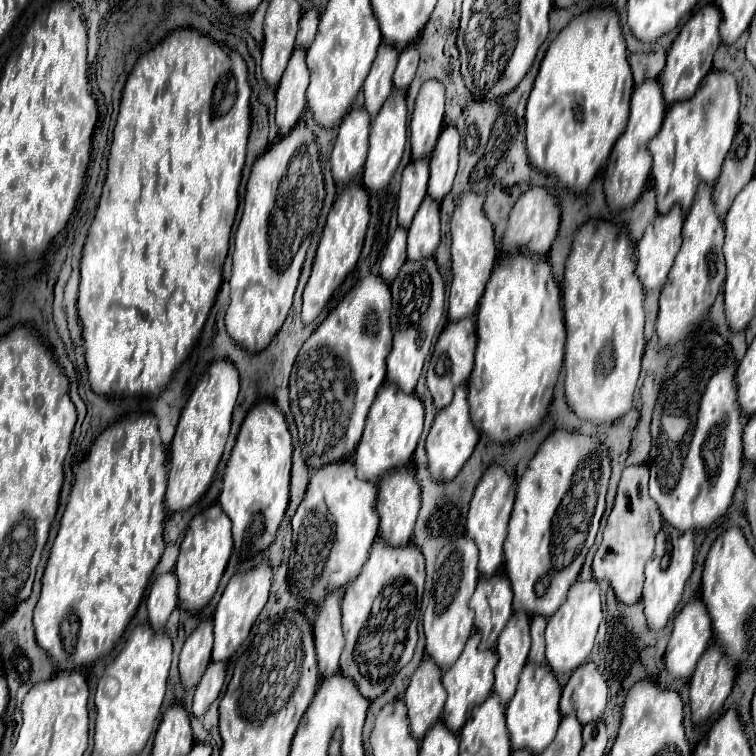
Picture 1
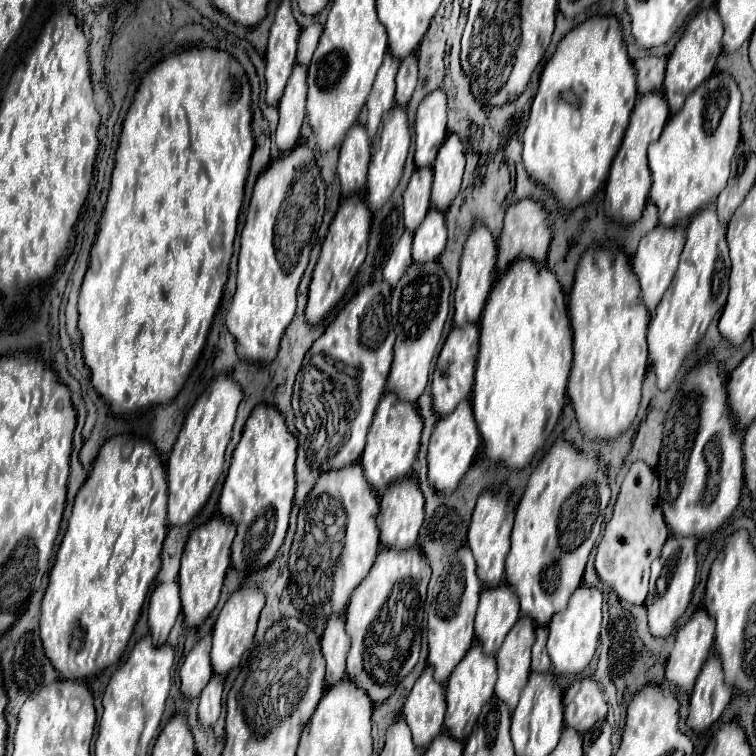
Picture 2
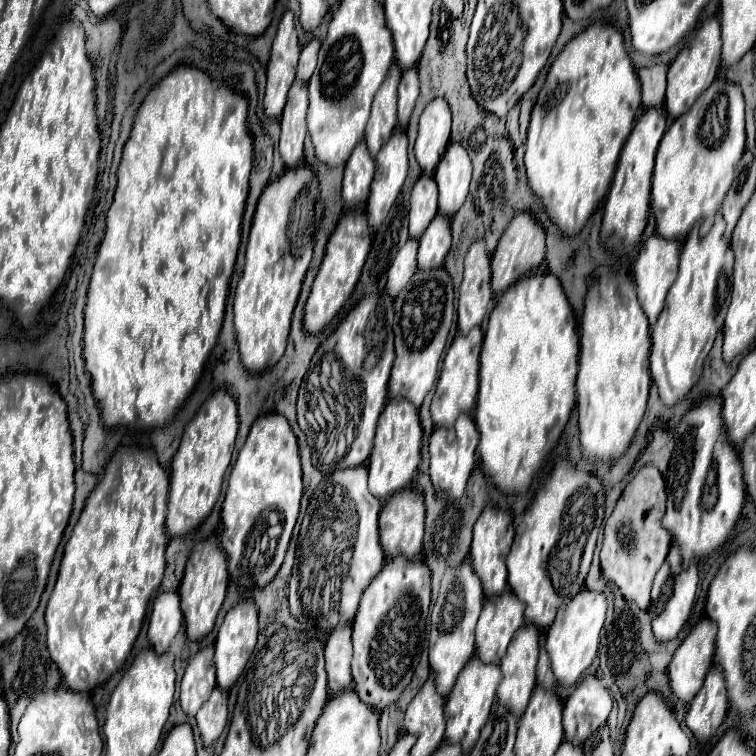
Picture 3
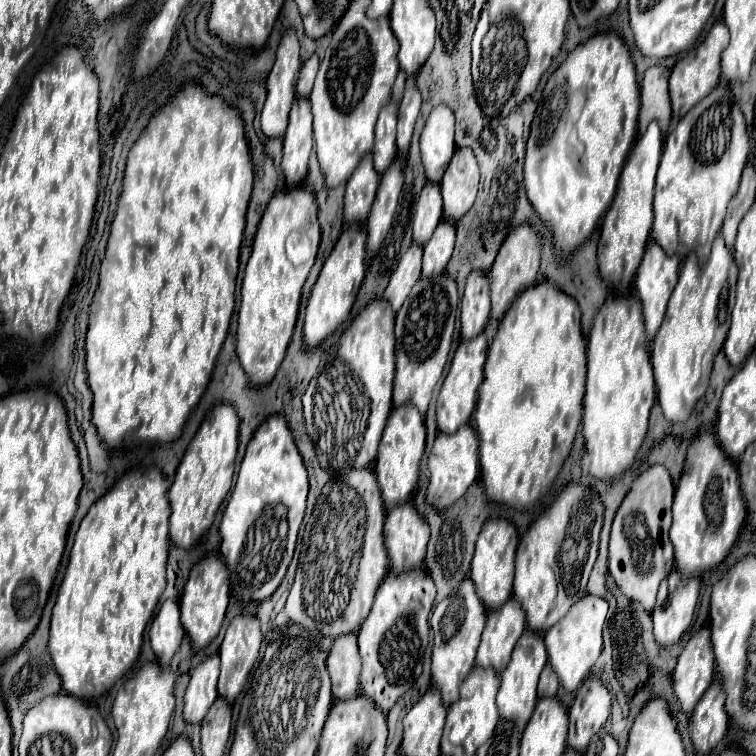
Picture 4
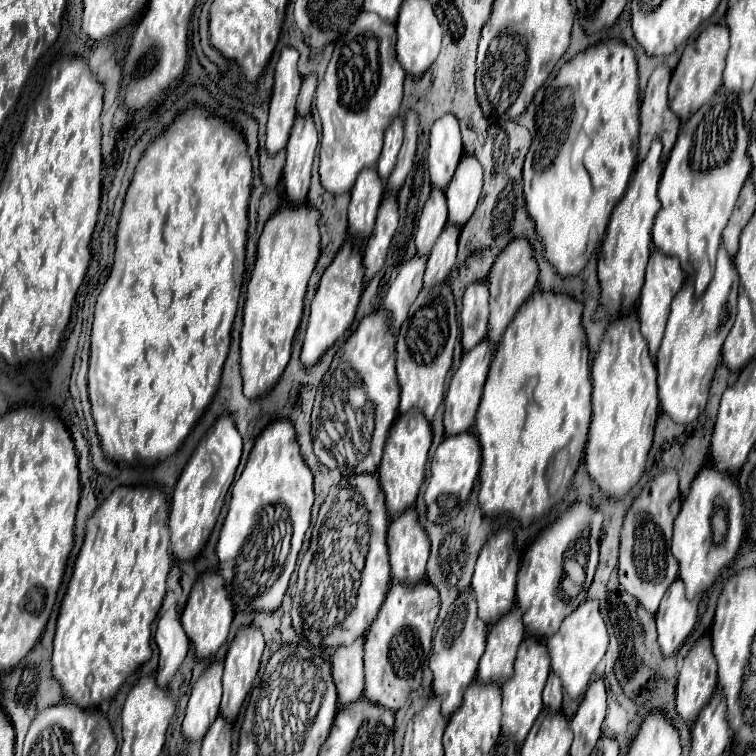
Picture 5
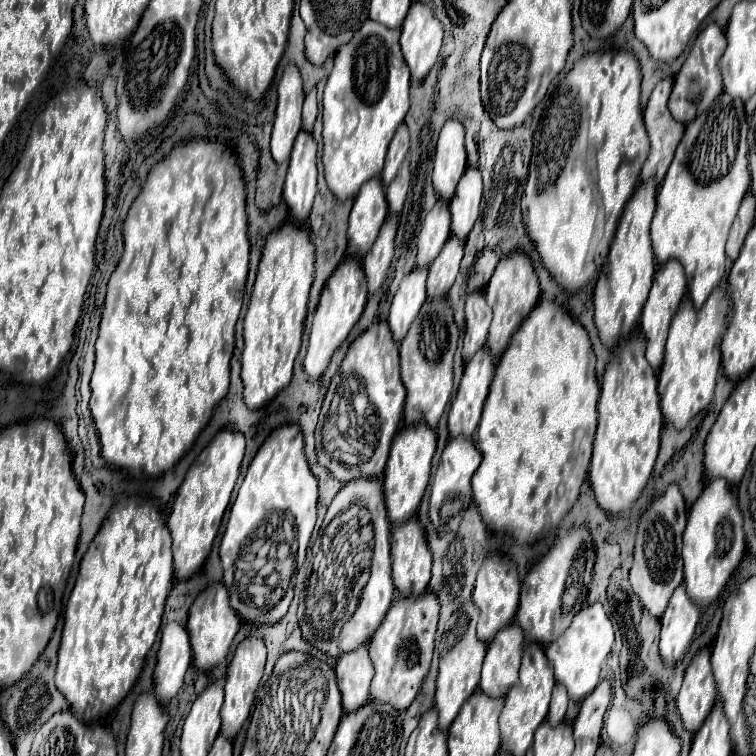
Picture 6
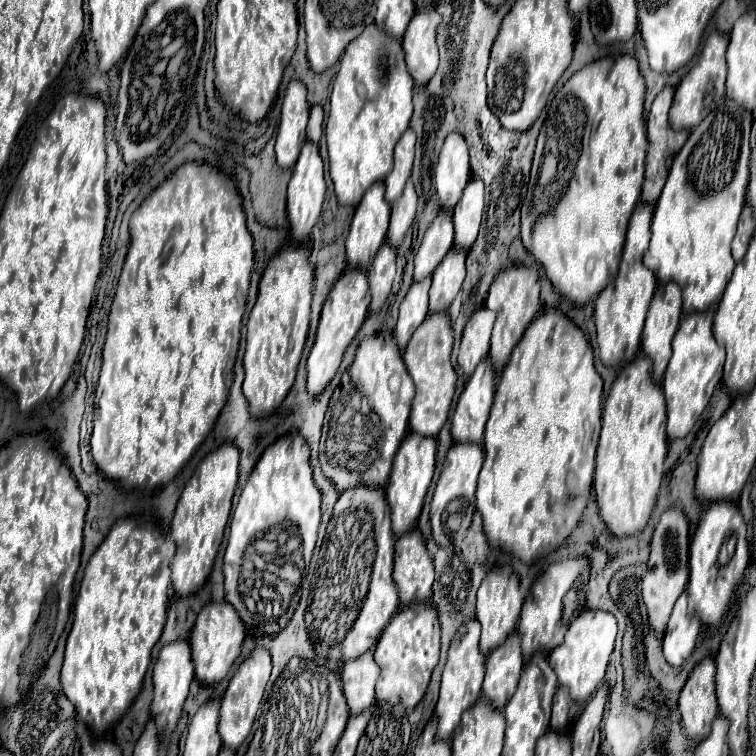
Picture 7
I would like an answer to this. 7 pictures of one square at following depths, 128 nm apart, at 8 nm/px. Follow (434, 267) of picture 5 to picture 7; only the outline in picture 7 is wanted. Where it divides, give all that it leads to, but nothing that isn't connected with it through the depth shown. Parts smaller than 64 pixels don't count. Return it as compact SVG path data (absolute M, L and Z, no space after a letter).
M452 248L448 256L440 262L436 272L432 274L432 288L430 288L430 312L444 312L448 310L454 296L460 292L464 280L464 260L466 252L462 248Z

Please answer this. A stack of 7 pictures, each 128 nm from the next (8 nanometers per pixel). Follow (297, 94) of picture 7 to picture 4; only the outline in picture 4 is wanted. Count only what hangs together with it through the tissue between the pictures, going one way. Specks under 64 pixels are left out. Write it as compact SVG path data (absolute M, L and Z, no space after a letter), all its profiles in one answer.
M290 28L282 40L280 40L280 46L276 50L276 62L268 74L268 80L266 80L266 88L268 88L268 98L266 98L266 104L262 108L262 132L266 136L284 136L286 132L286 126L288 126L288 112L290 112L290 106L292 106L292 100L294 100L294 94L296 94L296 80L298 80L298 72L300 72L300 44L298 44L298 38L296 38L296 30Z

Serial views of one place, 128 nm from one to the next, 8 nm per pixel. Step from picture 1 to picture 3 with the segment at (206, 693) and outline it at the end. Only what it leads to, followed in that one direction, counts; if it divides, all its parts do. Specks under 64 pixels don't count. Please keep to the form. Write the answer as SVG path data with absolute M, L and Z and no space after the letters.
M214 688L208 702L196 714L196 722L206 746L212 746L228 720L228 692L224 688Z

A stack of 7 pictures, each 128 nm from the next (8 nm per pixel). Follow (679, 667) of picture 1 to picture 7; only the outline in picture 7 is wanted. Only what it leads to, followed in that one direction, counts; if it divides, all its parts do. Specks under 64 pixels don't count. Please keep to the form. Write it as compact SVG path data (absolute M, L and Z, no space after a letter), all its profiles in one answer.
M706 656L702 662L696 664L686 680L686 686L680 692L678 710L682 716L682 726L686 730L686 736L694 744L708 736L710 724L718 714L714 674L714 658Z

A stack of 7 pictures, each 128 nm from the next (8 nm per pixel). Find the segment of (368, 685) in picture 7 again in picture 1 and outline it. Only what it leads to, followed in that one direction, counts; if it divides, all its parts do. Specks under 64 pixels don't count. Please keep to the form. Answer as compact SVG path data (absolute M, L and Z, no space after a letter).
M330 592L318 608L318 616L314 622L318 670L324 678L338 672L338 658L344 648L344 636L340 628L340 596L342 592Z

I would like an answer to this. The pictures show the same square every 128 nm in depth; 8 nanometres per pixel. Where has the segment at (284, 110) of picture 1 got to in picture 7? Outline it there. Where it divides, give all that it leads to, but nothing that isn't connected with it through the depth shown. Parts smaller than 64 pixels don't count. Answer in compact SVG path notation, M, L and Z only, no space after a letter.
M306 140L306 144L300 150L300 158L296 162L296 166L292 168L292 178L288 182L288 222L290 222L290 230L292 236L298 242L308 240L312 226L318 220L320 214L320 206L324 202L324 194L326 194L326 182L324 182L324 164L322 158L318 154L318 146L310 140Z

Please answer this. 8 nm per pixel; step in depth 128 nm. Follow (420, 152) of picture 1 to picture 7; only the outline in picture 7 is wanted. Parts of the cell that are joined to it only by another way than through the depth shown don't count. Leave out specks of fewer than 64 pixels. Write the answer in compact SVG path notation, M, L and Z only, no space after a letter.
M452 132L444 140L434 172L434 188L442 208L452 210L456 206L456 200L460 200L462 190L470 178L472 174L466 140L460 132Z

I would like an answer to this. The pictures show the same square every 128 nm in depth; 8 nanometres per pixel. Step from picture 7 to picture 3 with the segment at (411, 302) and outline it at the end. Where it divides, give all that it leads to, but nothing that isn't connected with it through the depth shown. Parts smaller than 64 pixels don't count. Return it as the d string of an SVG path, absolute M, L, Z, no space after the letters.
M410 238L396 254L392 266L388 268L388 284L386 284L386 292L394 298L412 278L412 274L416 272L416 252L418 252L418 242L414 238Z

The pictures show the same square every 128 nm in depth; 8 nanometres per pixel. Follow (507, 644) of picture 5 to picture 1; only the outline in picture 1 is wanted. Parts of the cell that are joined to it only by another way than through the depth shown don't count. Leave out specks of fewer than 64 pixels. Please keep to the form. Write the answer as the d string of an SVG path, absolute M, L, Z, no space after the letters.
M498 572L488 580L480 576L470 606L476 614L474 626L482 634L480 646L496 648L498 634L512 616L512 588L506 574Z

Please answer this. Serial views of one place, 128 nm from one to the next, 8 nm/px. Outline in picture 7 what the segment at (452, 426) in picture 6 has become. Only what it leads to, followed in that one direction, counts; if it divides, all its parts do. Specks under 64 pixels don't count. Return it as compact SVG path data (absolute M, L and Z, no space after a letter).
M484 358L468 378L452 414L452 438L456 442L482 442L484 424L494 400L494 366Z

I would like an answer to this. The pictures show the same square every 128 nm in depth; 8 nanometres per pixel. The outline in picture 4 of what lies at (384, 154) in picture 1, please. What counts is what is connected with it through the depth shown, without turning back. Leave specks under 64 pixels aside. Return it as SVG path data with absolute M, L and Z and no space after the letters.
M396 154L394 162L386 168L386 172L380 178L380 188L376 192L376 204L372 204L372 212L368 216L368 252L374 254L382 240L386 238L392 218L398 206L398 198L402 192L404 184L404 168L406 168L406 158Z

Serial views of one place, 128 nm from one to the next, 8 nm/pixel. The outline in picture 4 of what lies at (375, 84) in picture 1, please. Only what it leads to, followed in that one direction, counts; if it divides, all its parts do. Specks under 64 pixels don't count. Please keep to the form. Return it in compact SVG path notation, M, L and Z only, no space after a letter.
M390 100L384 110L380 110L378 122L376 122L376 138L374 138L374 168L382 174L388 164L394 160L398 148L396 148L396 112L398 104Z

